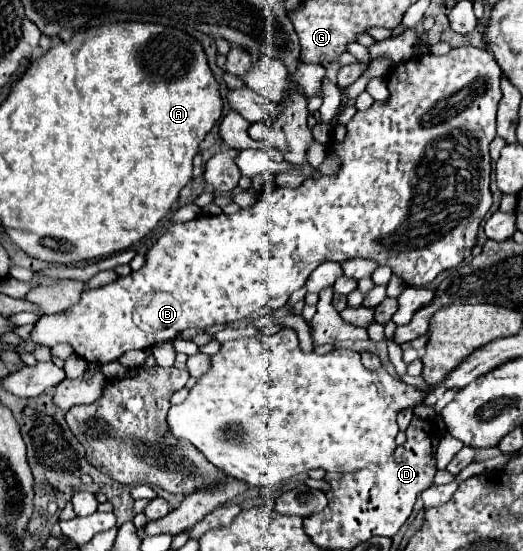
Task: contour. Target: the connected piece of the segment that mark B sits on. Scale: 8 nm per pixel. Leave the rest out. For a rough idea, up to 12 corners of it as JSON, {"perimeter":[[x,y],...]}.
{"perimeter":[[475,46],[387,76],[325,158],[21,352],[113,362],[279,310],[323,262],[411,286],[491,208],[501,68]]}

